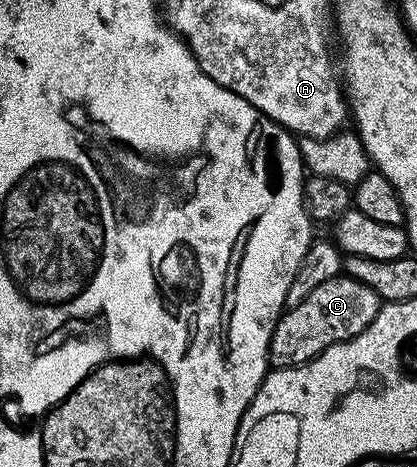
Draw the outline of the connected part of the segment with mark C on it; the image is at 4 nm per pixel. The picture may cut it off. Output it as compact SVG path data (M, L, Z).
M341 275L318 283L298 307L287 307L274 327L268 360L272 369L289 369L313 361L326 347L354 339L374 323L382 302L376 292L358 279Z

